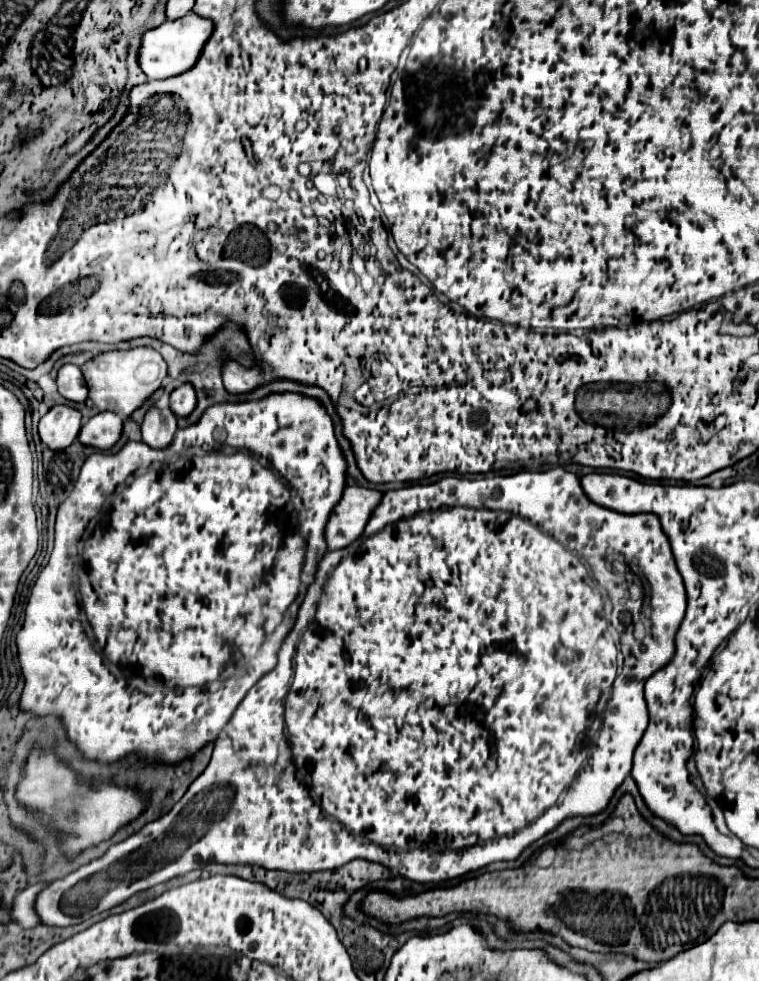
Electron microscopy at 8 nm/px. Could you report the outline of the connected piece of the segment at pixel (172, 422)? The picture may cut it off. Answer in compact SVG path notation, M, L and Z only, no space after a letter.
M150 407L142 421L142 441L150 447L168 447L176 433L176 415L170 409Z

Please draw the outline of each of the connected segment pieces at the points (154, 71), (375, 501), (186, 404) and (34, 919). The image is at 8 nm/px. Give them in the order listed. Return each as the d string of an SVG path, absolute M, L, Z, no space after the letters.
M184 15L176 21L166 21L156 29L144 33L140 49L138 49L138 67L146 73L148 79L166 79L178 75L196 63L200 55L200 47L208 41L212 33L212 21L200 19L198 15Z
M346 487L326 527L328 549L336 551L354 543L364 533L372 511L380 505L380 499L382 493L378 489Z
M184 383L170 393L170 409L176 415L190 415L194 407L196 407L196 391L190 383Z
M48 883L30 885L30 887L26 887L26 889L14 899L12 917L14 917L14 921L16 921L20 927L32 929L32 927L36 927L36 925L42 923L40 917L38 917L38 913L36 913L34 903L36 903L36 895L38 895L44 887L48 887Z

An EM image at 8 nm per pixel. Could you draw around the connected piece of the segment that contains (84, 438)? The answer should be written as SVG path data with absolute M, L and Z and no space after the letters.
M102 411L88 419L80 429L80 443L92 445L98 449L110 449L122 433L122 417L112 411Z

